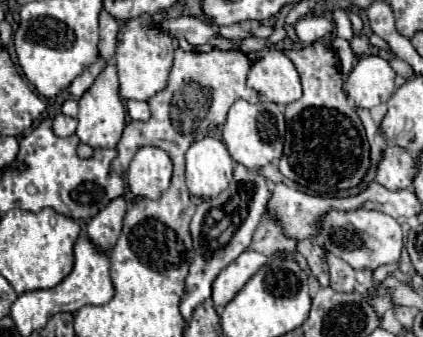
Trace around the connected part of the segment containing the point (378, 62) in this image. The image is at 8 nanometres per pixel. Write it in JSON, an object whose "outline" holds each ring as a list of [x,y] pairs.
{"outline":[[[379,55],[359,57],[353,71],[347,75],[345,91],[357,107],[365,107],[357,109],[357,115],[361,117],[369,139],[377,135],[377,127],[369,115],[369,109],[391,97],[395,89],[393,81],[395,81],[395,71],[391,69],[389,61]]]}

